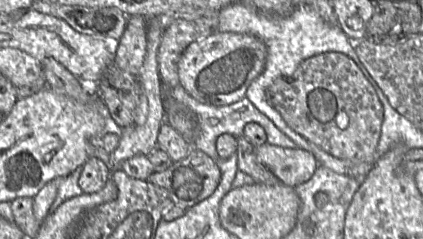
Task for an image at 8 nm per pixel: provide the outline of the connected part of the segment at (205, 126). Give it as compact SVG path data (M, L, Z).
M178 84L173 88L164 87L164 96L172 96L179 103L184 104L194 115L197 121L197 134L192 141L192 146L203 151L217 162L219 159L216 151L216 140L222 134L231 134L235 137L243 136L244 127L247 123L260 124L266 132L266 143L283 148L296 148L297 145L285 135L265 114L261 113L246 97L226 106L212 106L203 104L191 97L186 90Z

